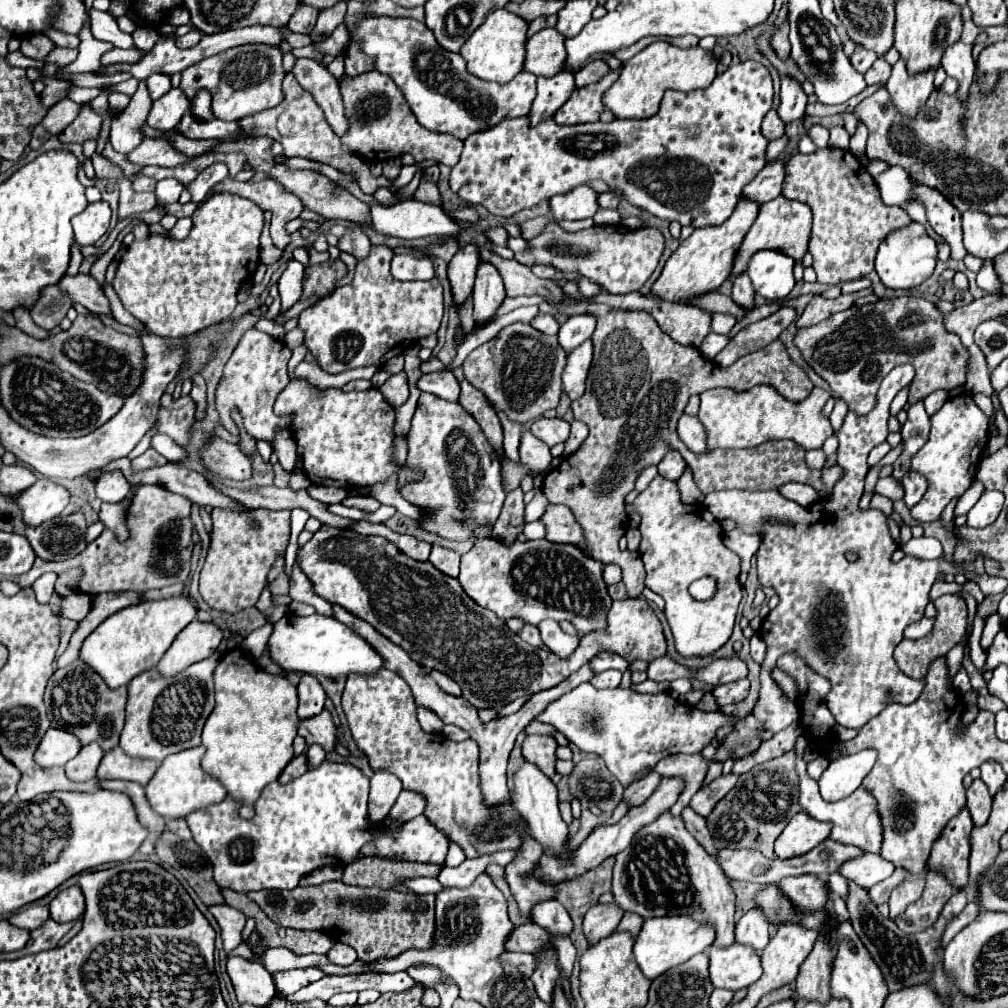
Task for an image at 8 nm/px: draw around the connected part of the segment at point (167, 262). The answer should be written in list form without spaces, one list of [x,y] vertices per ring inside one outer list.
[[[227,193],[213,195],[195,209],[193,229],[187,239],[177,241],[165,235],[149,235],[143,241],[135,239],[119,261],[113,289],[117,291],[123,307],[159,337],[187,337],[205,327],[217,325],[231,317],[237,307],[237,291],[241,283],[253,277],[259,265],[259,235],[263,231],[263,223],[263,211],[253,201]]]

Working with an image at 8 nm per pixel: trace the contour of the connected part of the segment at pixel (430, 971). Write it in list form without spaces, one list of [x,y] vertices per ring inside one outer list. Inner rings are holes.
[[[429,965],[407,967],[405,971],[407,971],[409,977],[413,977],[415,981],[423,981],[423,983],[439,983],[439,979],[443,979],[441,971],[439,971],[437,967],[429,967]]]

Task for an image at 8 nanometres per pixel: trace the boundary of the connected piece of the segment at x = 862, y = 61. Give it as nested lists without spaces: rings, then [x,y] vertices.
[[[861,49],[861,51],[855,51],[855,53],[851,55],[851,65],[853,65],[859,73],[865,73],[865,71],[873,65],[875,59],[877,59],[877,55],[875,55],[873,51]]]

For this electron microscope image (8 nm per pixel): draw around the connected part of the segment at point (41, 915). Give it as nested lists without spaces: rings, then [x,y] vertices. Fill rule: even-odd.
[[[37,905],[37,907],[23,909],[19,913],[13,913],[7,921],[15,927],[21,927],[21,929],[35,929],[35,927],[41,927],[47,917],[49,917],[49,909]]]

